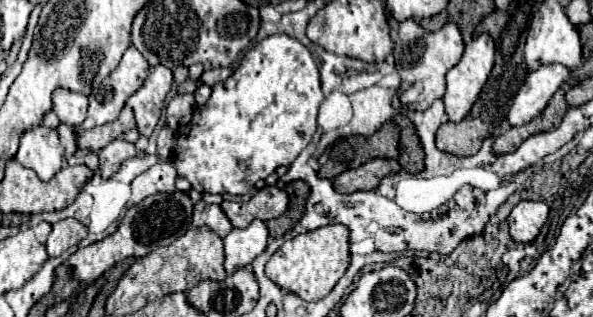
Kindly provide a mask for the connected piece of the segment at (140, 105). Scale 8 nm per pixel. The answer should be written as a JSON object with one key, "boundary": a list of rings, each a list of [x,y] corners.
{"boundary":[[[156,65],[150,69],[144,85],[126,101],[134,109],[138,131],[142,137],[152,135],[170,87],[172,87],[172,71],[168,67]]]}

